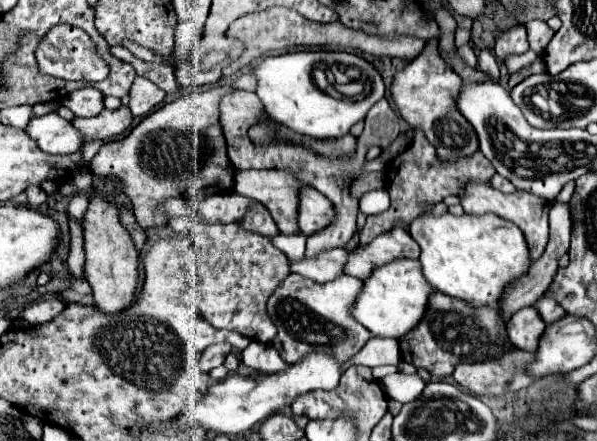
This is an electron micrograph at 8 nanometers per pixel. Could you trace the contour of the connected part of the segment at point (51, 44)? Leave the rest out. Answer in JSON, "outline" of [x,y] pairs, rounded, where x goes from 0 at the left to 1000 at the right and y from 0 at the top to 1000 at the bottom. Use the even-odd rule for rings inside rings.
{"outline":[[[92,54],[72,82],[72,91],[65,91],[65,104],[59,113],[59,132],[62,132],[62,154],[69,168],[82,168],[82,172],[106,177],[106,181],[162,186],[166,172],[183,168],[183,145],[166,127],[159,95],[146,82],[146,73],[139,73],[136,63],[116,59],[116,54]]]}

